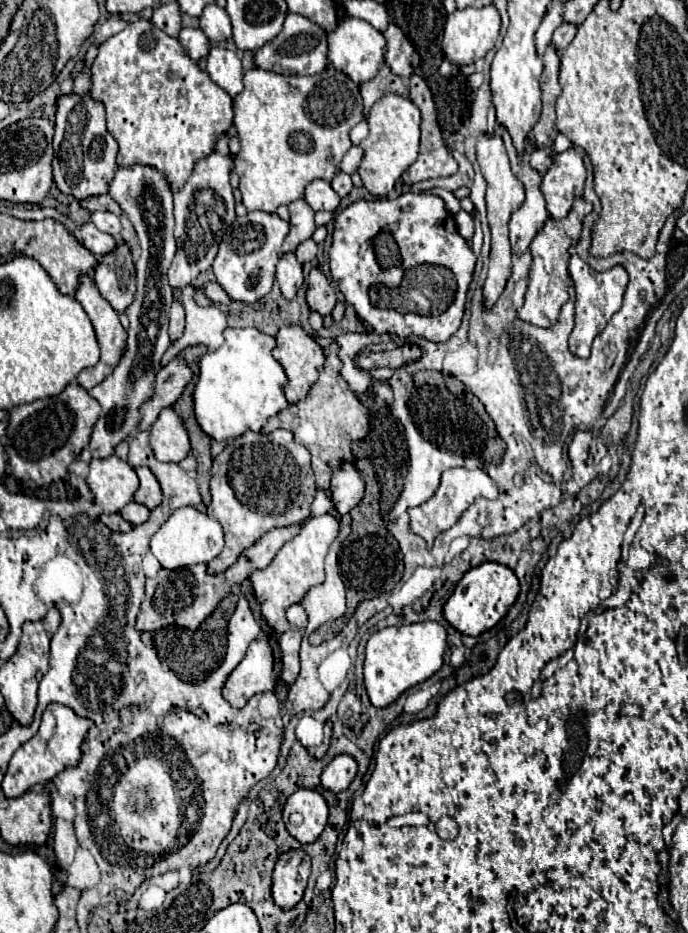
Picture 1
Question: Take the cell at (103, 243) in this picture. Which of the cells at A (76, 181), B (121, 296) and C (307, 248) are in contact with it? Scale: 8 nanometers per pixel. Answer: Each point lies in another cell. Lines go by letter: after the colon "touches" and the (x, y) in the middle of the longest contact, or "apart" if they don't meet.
A: apart
B: touches (109, 251)
C: apart

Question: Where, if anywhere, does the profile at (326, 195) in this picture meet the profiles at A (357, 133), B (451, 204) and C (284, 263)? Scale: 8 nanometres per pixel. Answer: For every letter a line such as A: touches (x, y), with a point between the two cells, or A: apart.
A: apart
B: apart
C: apart

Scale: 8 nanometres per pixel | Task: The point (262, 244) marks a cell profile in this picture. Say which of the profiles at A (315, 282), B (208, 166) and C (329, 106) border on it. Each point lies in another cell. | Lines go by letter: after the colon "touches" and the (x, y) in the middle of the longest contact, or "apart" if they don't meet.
A: apart
B: touches (220, 241)
C: touches (262, 211)

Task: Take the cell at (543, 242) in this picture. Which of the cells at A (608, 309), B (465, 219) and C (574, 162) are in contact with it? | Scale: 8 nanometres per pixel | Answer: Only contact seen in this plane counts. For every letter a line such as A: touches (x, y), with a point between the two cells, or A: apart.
A: touches (568, 261)
B: apart
C: touches (567, 212)

